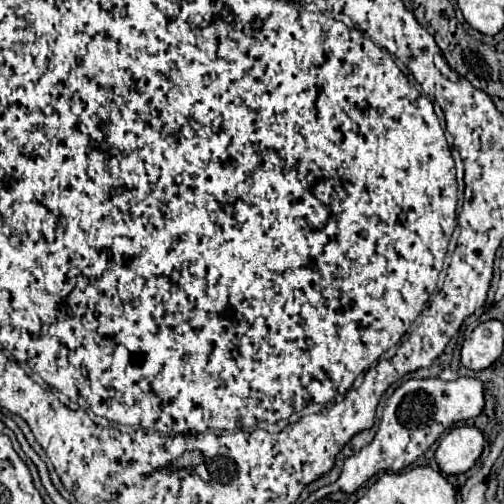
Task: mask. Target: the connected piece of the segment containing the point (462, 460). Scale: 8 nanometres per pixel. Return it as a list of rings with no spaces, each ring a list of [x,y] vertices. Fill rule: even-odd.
[[[457,426],[445,434],[437,446],[435,460],[445,474],[463,474],[467,472],[485,446],[483,434],[475,426]]]

